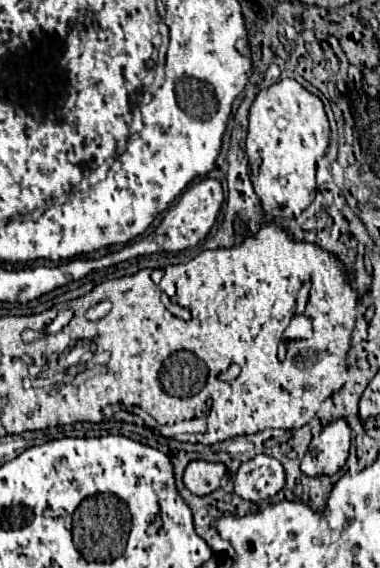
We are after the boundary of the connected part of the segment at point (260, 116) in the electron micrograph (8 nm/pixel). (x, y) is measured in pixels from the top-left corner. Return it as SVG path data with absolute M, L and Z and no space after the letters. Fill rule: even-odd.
M279 80L267 90L261 90L251 106L249 112L249 134L247 134L247 154L251 156L251 162L257 158L261 160L259 174L251 176L255 194L259 196L263 210L273 216L299 216L313 202L315 198L315 168L317 158L327 152L329 146L329 122L323 108L323 102L305 90L295 80Z

